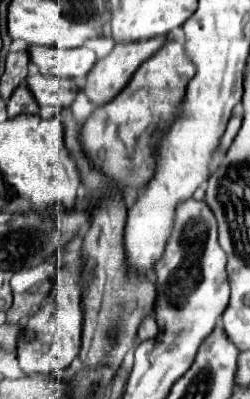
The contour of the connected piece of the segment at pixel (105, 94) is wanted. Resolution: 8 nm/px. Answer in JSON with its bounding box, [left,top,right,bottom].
[83,36,167,106]

